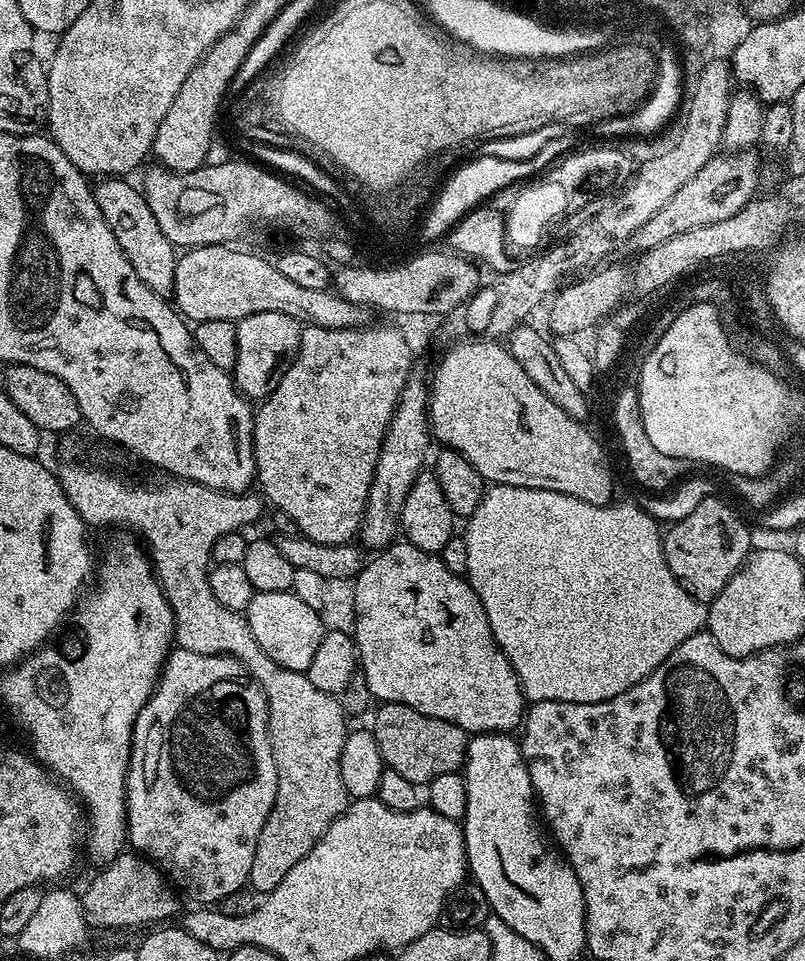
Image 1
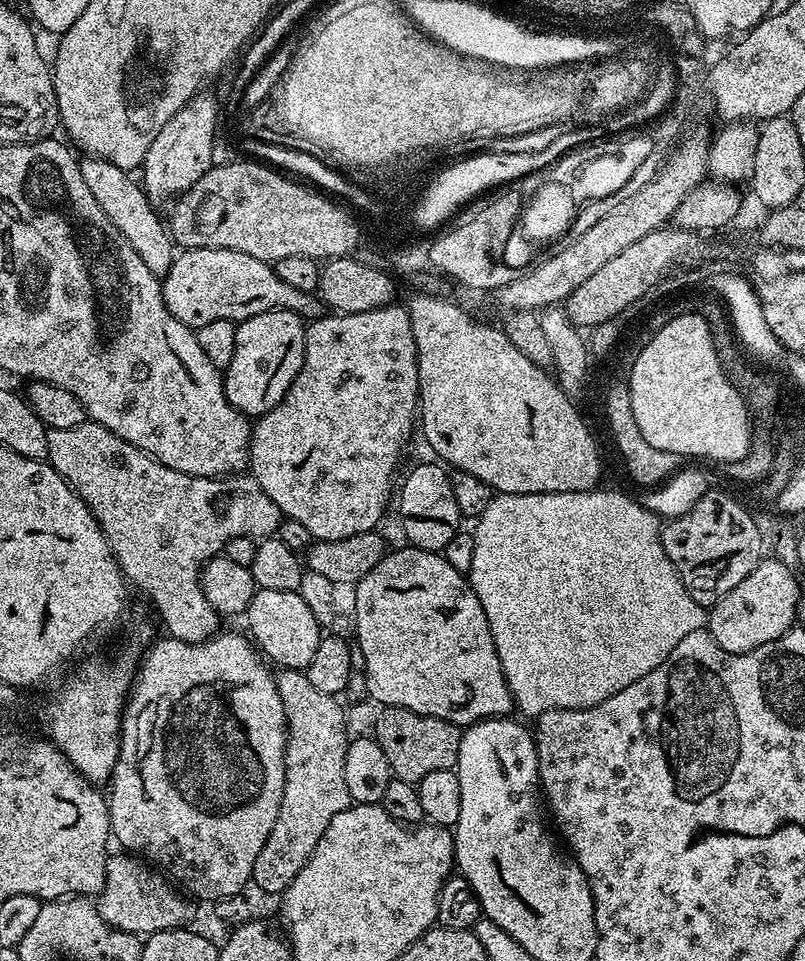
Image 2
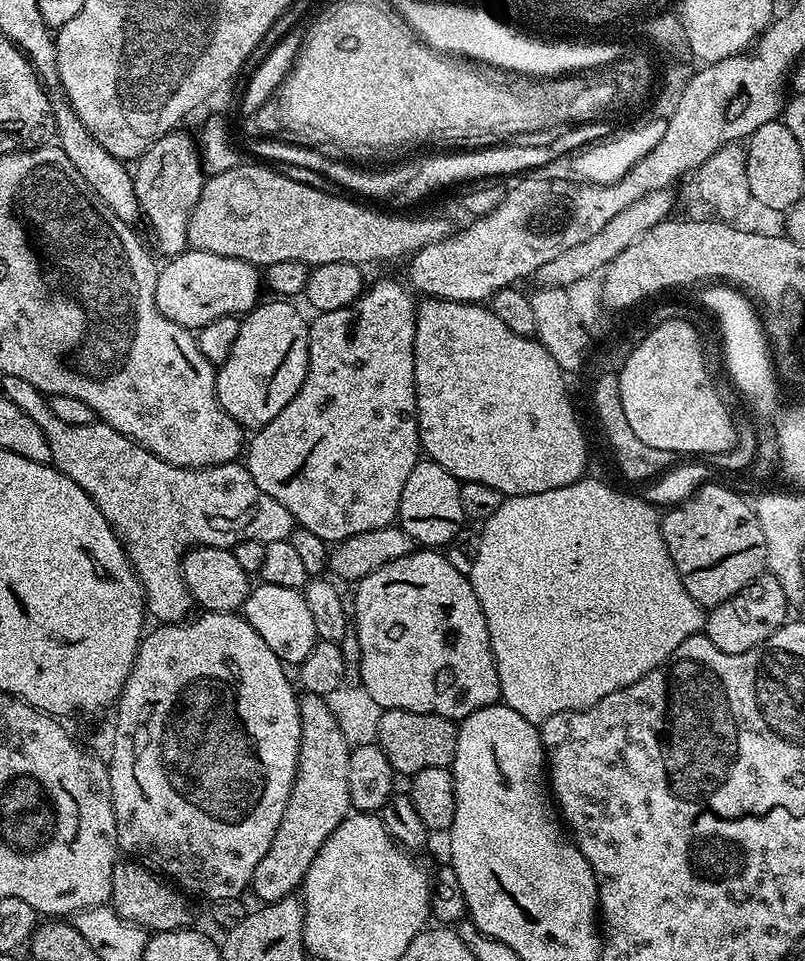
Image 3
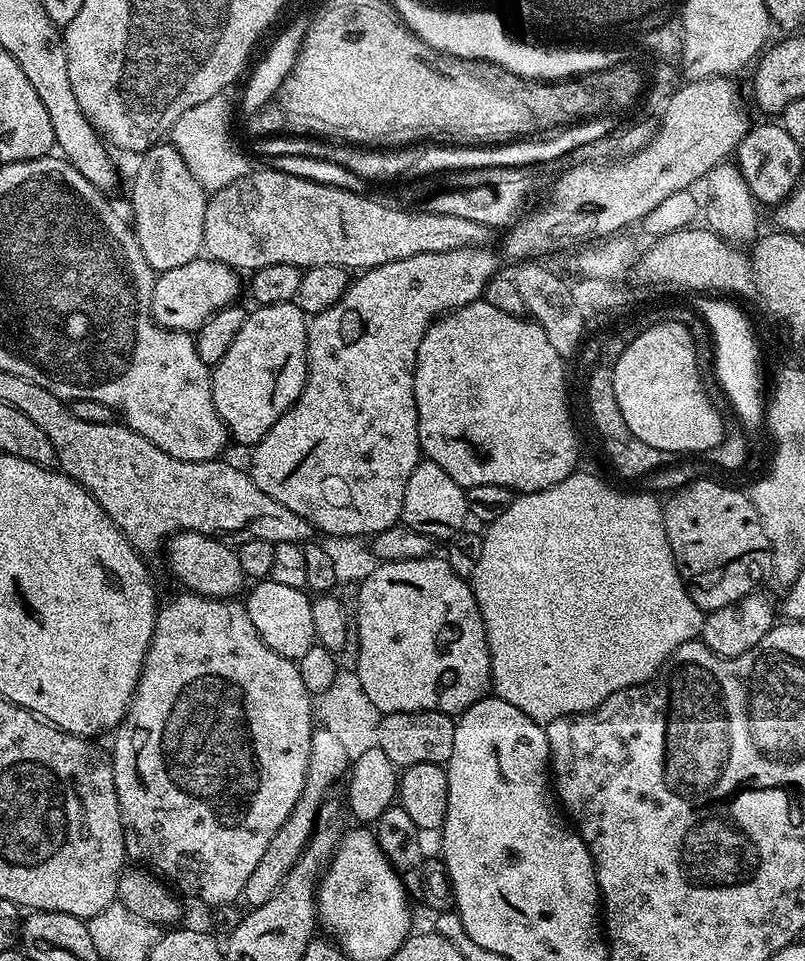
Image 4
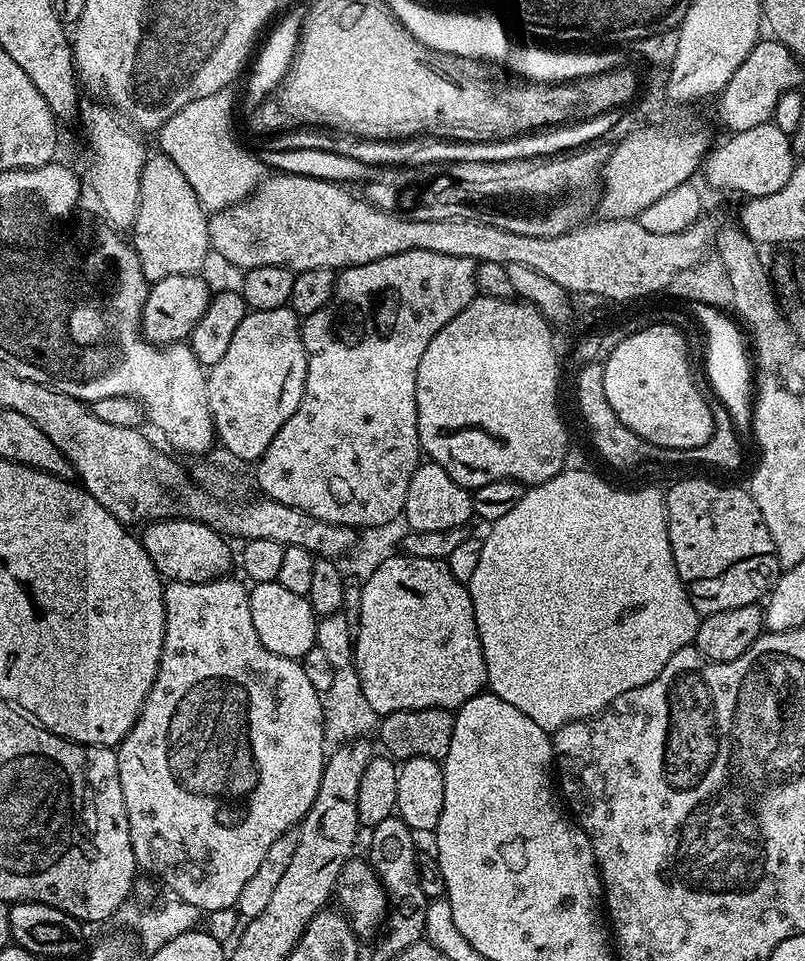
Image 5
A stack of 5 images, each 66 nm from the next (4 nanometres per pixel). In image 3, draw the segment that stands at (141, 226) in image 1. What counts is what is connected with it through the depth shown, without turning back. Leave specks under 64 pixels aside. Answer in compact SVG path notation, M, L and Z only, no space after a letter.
M62 94L53 95L51 101L52 117L56 123L54 140L58 147L64 151L66 158L70 158L74 170L78 170L78 174L82 174L82 178L86 178L86 186L90 186L90 190L94 190L96 197L115 216L129 222L136 222L136 219L139 221L142 213L138 194L134 190L134 182L132 181L133 169L125 161L114 158L114 154L110 154L110 150L105 150L97 142L94 134L90 134L90 130L86 130L86 126L82 126L82 120L74 114L74 110L68 105L68 99Z

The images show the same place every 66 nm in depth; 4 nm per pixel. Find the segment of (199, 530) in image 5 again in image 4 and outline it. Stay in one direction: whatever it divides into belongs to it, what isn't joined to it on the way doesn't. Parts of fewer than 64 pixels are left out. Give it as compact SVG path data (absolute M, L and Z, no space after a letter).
M174 532L166 541L167 547L168 564L187 591L197 592L200 596L213 596L219 600L239 597L239 592L245 591L246 577L238 562L236 548L231 543L201 532Z

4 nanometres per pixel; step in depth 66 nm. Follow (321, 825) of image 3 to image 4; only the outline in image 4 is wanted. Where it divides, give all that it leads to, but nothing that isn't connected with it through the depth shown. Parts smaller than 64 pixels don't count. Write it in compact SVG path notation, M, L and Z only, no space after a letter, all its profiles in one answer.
M313 727L310 738L310 766L306 774L306 782L302 786L302 794L298 798L294 810L290 810L290 818L286 818L286 822L282 822L282 827L278 829L278 834L274 834L270 846L266 846L265 852L262 854L262 862L258 862L258 866L254 866L254 871L250 873L250 878L244 887L242 900L244 904L248 903L249 909L262 906L262 902L270 902L270 898L274 898L278 886L282 886L286 874L290 874L290 870L298 862L302 850L308 845L308 839L316 828L316 815L325 800L329 799L331 792L328 791L331 790L332 783L340 775L341 779L349 768L350 757L345 747L341 745L340 739L337 739L337 735L332 734L327 728Z

